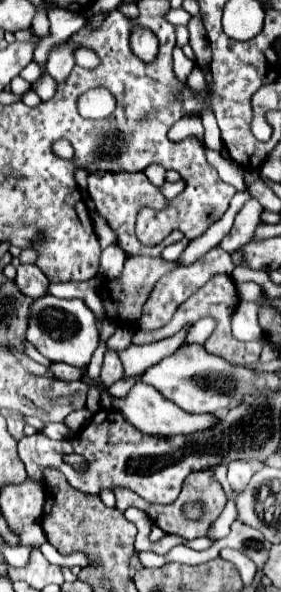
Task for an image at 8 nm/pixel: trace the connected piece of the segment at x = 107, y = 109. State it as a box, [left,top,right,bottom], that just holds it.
[77,89,115,119]

